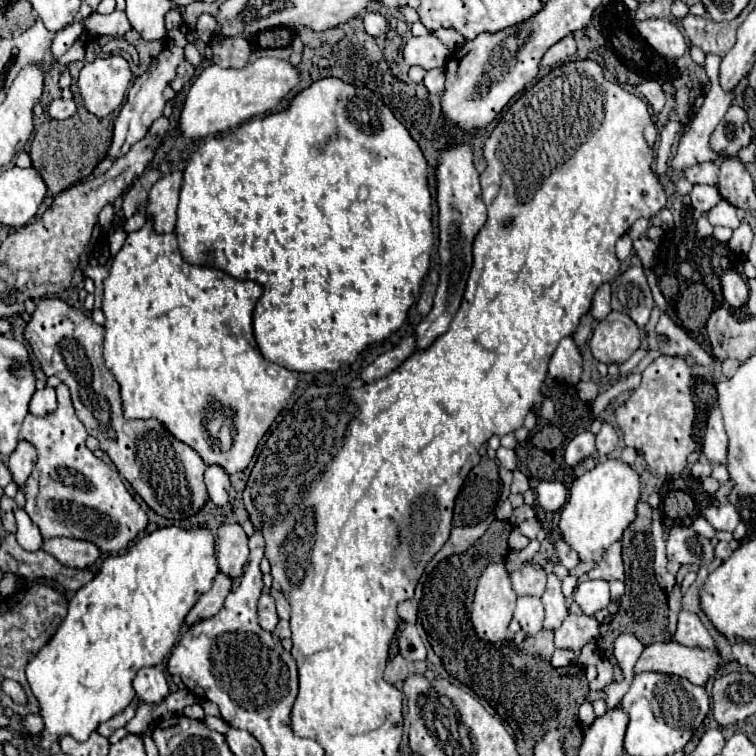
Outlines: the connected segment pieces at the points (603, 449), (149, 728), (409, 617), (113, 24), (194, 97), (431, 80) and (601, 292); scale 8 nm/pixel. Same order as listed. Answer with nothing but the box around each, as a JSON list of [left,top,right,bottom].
[[597,423,619,457],[127,703,156,736],[397,600,418,623],[89,11,131,37],[179,57,303,139],[423,69,445,95],[589,283,611,321]]

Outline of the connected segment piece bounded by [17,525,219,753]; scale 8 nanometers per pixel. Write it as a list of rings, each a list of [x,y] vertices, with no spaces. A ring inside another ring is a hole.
[[[171,525],[139,539],[125,555],[107,557],[99,573],[69,601],[69,611],[51,641],[27,663],[27,681],[39,701],[43,731],[39,737],[29,735],[27,731],[17,731],[17,737],[33,741],[37,753],[49,753],[61,737],[71,735],[75,741],[87,741],[97,725],[123,713],[135,699],[131,683],[137,671],[163,663],[179,637],[185,615],[197,599],[211,589],[211,581],[219,571],[213,543],[213,535],[207,529],[185,531]]]

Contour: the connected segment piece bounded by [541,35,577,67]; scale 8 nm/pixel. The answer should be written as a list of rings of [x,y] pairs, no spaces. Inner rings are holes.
[[[573,35],[561,39],[559,43],[555,43],[541,59],[541,67],[555,67],[555,65],[563,65],[567,63],[573,55],[575,55],[577,47],[575,47],[575,41],[573,41]]]

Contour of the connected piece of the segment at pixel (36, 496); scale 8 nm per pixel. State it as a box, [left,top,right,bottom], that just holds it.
[19,383,147,553]

